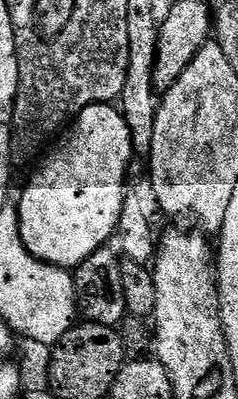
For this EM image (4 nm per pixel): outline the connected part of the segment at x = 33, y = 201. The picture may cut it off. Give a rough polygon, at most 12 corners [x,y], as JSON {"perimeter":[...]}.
{"perimeter":[[118,105],[82,110],[17,199],[30,254],[116,237],[133,159]]}

